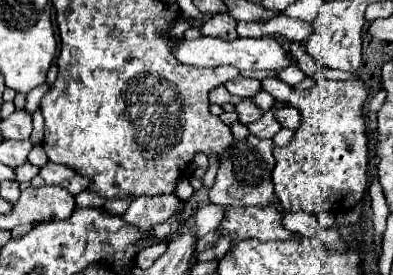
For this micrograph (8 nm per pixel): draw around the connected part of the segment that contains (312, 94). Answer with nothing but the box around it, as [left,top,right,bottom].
[262,78,370,214]

